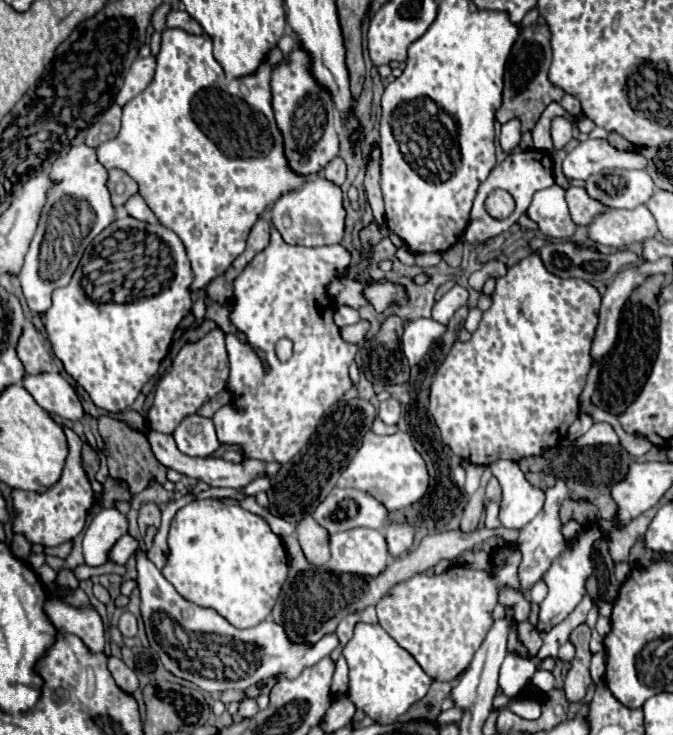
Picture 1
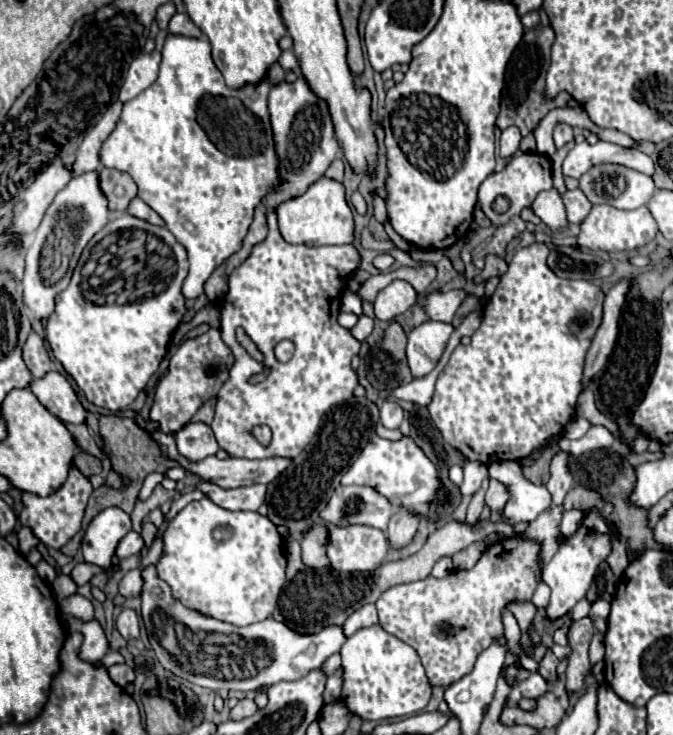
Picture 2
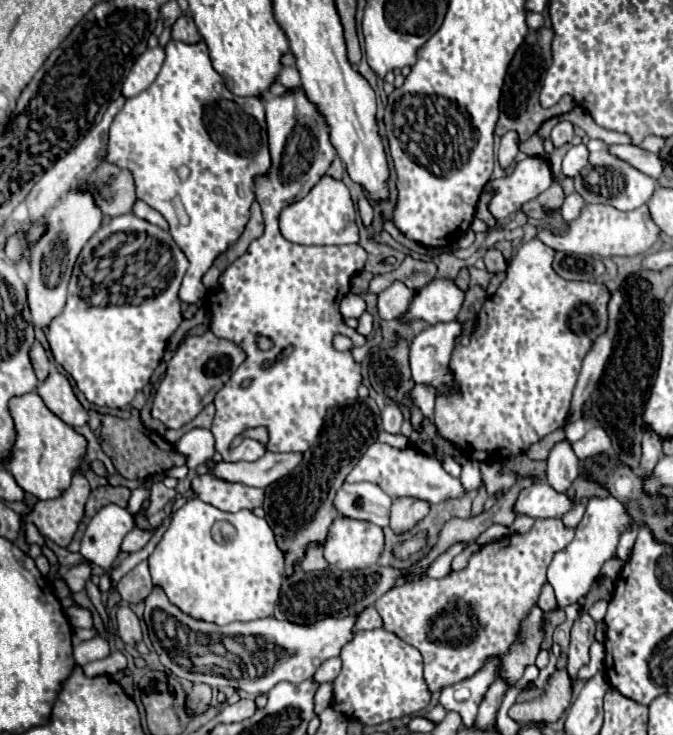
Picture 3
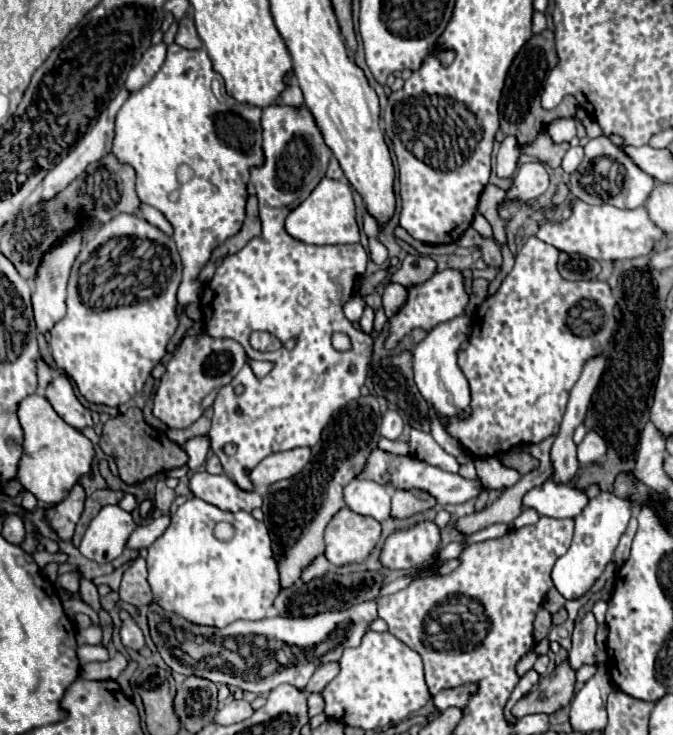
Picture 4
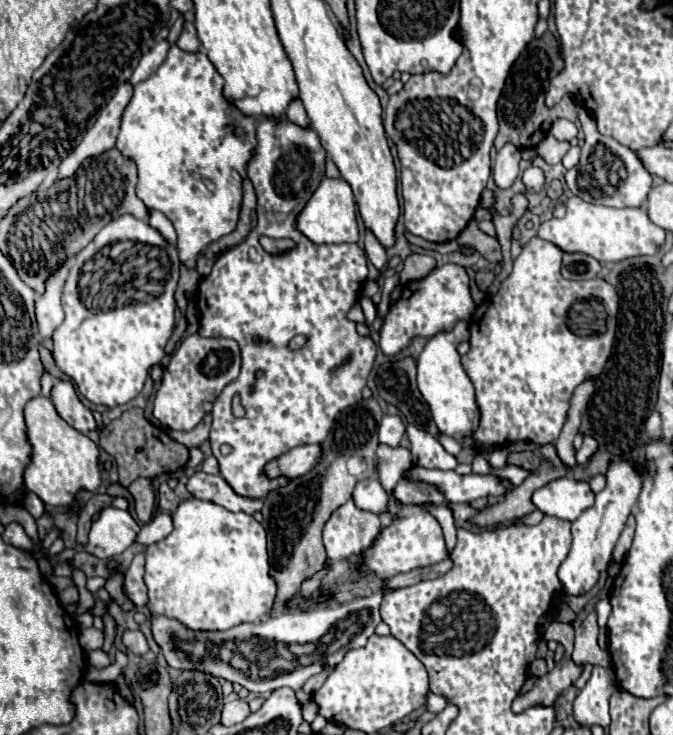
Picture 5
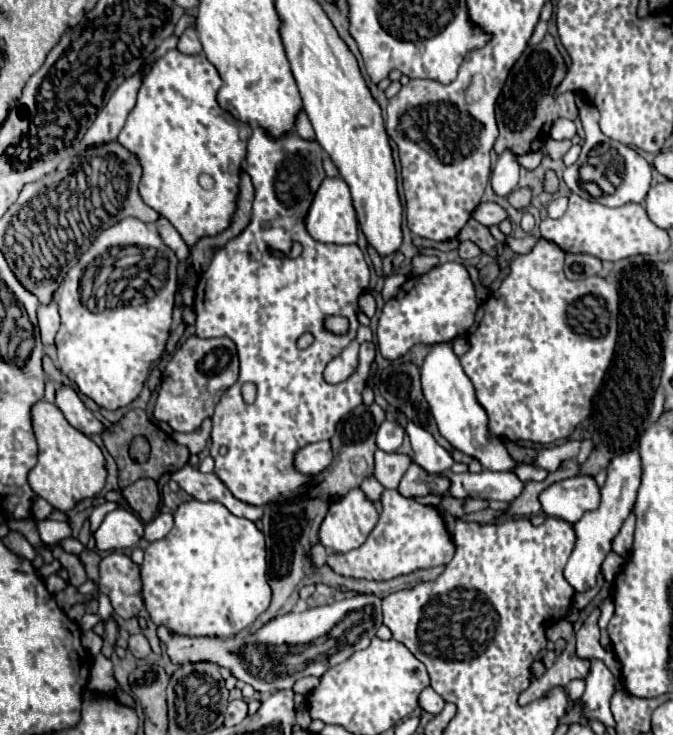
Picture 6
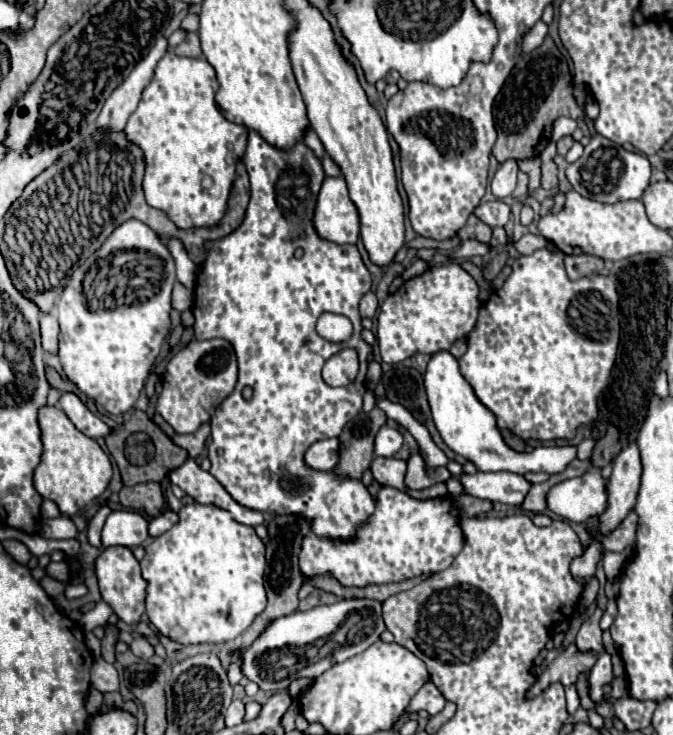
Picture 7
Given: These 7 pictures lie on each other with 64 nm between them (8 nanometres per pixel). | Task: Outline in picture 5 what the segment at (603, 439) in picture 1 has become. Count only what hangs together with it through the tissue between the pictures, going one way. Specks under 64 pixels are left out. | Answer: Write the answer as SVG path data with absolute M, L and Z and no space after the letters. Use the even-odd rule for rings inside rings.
M584 436L584 444L582 444L582 448L578 450L578 454L576 454L578 464L586 464L596 452L598 452L598 442L596 442L596 438L594 438L594 436Z

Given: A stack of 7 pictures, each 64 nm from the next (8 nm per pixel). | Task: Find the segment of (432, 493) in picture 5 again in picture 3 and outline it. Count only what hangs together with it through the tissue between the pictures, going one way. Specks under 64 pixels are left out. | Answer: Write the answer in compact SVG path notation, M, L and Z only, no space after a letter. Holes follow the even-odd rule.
M408 498L394 500L392 516L390 516L390 528L394 530L394 534L406 534L426 514L428 514L428 504L424 504L420 500L408 500Z

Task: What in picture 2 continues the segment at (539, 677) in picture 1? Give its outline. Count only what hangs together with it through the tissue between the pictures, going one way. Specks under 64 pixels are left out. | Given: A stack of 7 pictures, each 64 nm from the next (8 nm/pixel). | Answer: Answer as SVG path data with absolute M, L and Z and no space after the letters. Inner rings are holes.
M534 672L528 680L520 682L516 688L513 688L506 698L506 706L512 706L522 698L540 698L548 690L548 680Z

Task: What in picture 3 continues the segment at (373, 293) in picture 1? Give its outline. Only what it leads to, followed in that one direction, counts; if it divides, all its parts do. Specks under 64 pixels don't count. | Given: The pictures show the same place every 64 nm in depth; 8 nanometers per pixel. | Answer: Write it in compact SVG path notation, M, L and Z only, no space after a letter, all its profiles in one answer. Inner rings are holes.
M394 282L378 296L378 316L382 320L400 318L412 304L412 298L414 290L410 290L404 282Z

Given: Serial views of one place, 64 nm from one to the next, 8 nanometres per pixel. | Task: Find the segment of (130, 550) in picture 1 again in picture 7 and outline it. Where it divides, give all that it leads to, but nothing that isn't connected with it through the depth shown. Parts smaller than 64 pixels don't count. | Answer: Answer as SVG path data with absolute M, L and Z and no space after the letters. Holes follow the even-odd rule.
M166 510L166 512L162 512L162 514L158 514L158 516L154 516L154 518L150 520L148 534L150 534L152 538L158 538L158 536L162 536L164 532L168 532L168 530L176 524L176 520L178 520L176 512Z

